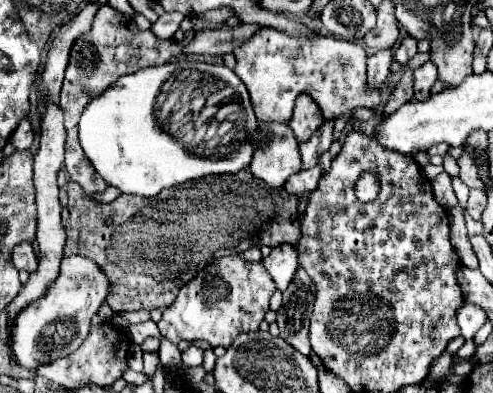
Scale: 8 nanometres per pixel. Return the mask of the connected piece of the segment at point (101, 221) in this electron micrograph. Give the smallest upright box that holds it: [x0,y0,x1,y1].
[63,174,301,312]

